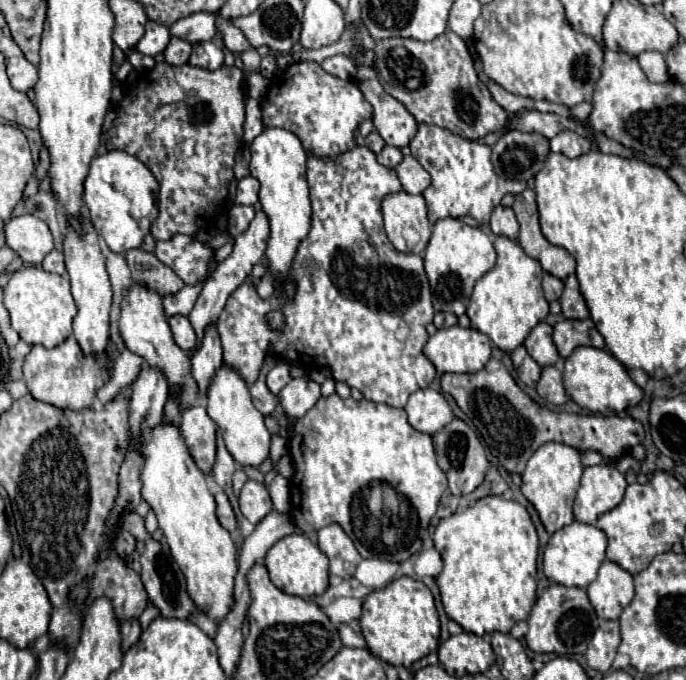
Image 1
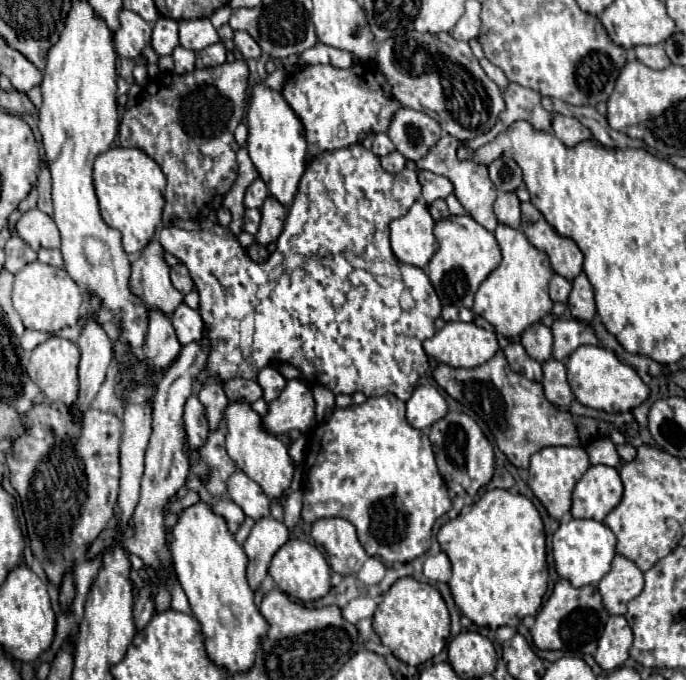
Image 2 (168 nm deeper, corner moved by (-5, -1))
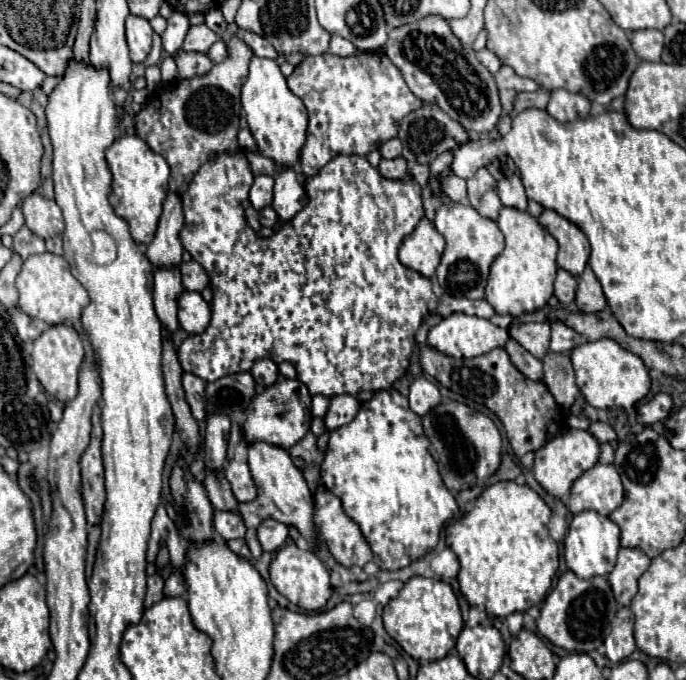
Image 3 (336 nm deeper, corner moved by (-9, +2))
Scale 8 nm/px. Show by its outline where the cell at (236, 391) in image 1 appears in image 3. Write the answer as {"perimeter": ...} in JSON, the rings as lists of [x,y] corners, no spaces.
{"perimeter":[[[267,442],[247,444],[247,454],[249,454],[247,462],[249,462],[249,468],[251,468],[251,474],[253,474],[253,480],[255,480],[255,486],[257,486],[259,494],[253,502],[239,504],[238,510],[241,512],[243,520],[245,520],[245,526],[247,526],[245,540],[249,544],[251,556],[255,560],[259,558],[259,546],[257,546],[255,530],[267,518],[279,520],[283,524],[293,524],[301,532],[301,536],[307,538],[309,544],[313,544],[313,538],[317,536],[315,526],[313,526],[313,498],[311,498],[311,492],[305,484],[305,478],[303,478],[301,470],[291,460],[291,454],[285,448],[273,446],[273,444],[267,444]]]}

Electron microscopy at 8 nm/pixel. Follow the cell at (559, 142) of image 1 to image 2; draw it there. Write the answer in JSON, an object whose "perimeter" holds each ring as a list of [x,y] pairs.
{"perimeter":[[[553,115],[551,119],[551,129],[565,141],[565,145],[577,145],[577,141],[585,141],[585,137],[591,137],[591,131],[583,127],[575,117],[565,117],[565,115]]]}

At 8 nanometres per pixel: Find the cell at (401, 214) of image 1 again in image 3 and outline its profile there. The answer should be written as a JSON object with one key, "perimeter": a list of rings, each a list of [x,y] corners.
{"perimeter":[[[423,216],[415,226],[413,234],[405,236],[399,246],[399,260],[419,274],[431,278],[445,250],[445,238],[435,230],[435,226]]]}

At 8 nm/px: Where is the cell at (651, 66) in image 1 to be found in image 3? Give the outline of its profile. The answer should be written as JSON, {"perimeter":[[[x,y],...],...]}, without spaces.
{"perimeter":[[[637,30],[631,32],[631,44],[635,54],[641,60],[649,62],[661,62],[661,50],[663,50],[663,32],[659,30]]]}

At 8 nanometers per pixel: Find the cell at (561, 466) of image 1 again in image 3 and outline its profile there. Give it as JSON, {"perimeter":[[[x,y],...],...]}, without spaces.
{"perimeter":[[[567,430],[561,436],[553,438],[551,442],[547,442],[541,450],[535,452],[535,466],[533,466],[533,474],[535,480],[553,496],[563,500],[573,482],[587,472],[593,464],[597,464],[599,458],[599,442],[595,440],[595,436],[591,436],[587,430]]]}

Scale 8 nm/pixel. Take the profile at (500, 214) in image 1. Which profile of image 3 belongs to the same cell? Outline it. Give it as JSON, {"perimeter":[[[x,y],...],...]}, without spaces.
{"perimeter":[[[511,176],[499,182],[499,198],[507,208],[515,208],[521,212],[527,210],[527,196],[519,176]]]}

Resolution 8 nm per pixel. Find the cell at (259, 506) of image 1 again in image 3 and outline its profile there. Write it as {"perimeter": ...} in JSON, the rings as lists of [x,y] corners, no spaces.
{"perimeter":[[[231,460],[225,468],[225,476],[239,502],[253,502],[253,498],[257,498],[257,486],[253,486],[253,476],[249,474],[247,462]]]}

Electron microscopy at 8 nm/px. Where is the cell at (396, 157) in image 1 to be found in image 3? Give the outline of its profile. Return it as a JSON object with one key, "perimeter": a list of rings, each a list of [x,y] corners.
{"perimeter":[[[383,158],[379,164],[379,172],[391,180],[405,178],[407,176],[407,162],[405,162],[405,158],[391,158],[391,160]]]}

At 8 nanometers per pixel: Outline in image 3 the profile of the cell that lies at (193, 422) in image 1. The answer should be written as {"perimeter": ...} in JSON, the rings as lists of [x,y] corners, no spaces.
{"perimeter":[[[183,374],[183,390],[193,418],[205,420],[205,382],[193,374]]]}

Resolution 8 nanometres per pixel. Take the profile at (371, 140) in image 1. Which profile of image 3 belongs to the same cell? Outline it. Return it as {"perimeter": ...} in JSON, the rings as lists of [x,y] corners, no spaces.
{"perimeter":[[[391,138],[379,146],[379,152],[383,158],[397,158],[401,156],[401,142],[399,138]]]}

